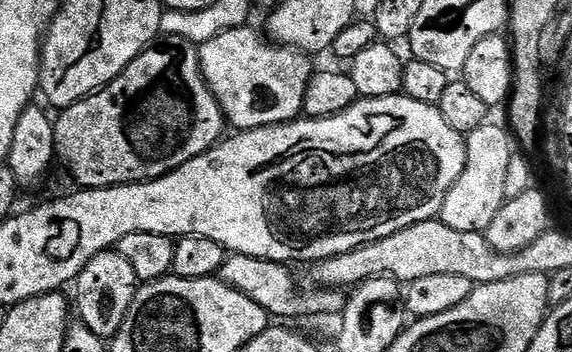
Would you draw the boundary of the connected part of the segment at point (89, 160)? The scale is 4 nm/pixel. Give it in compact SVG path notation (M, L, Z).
M178 38L161 42L146 47L135 61L131 61L131 65L127 65L127 69L123 69L123 73L116 75L100 91L86 95L78 103L64 108L58 114L61 116L56 116L53 124L57 146L55 155L65 162L78 188L120 187L122 183L158 179L210 150L222 138L221 130L226 130L227 120L213 96L213 90L201 75L198 48Z

